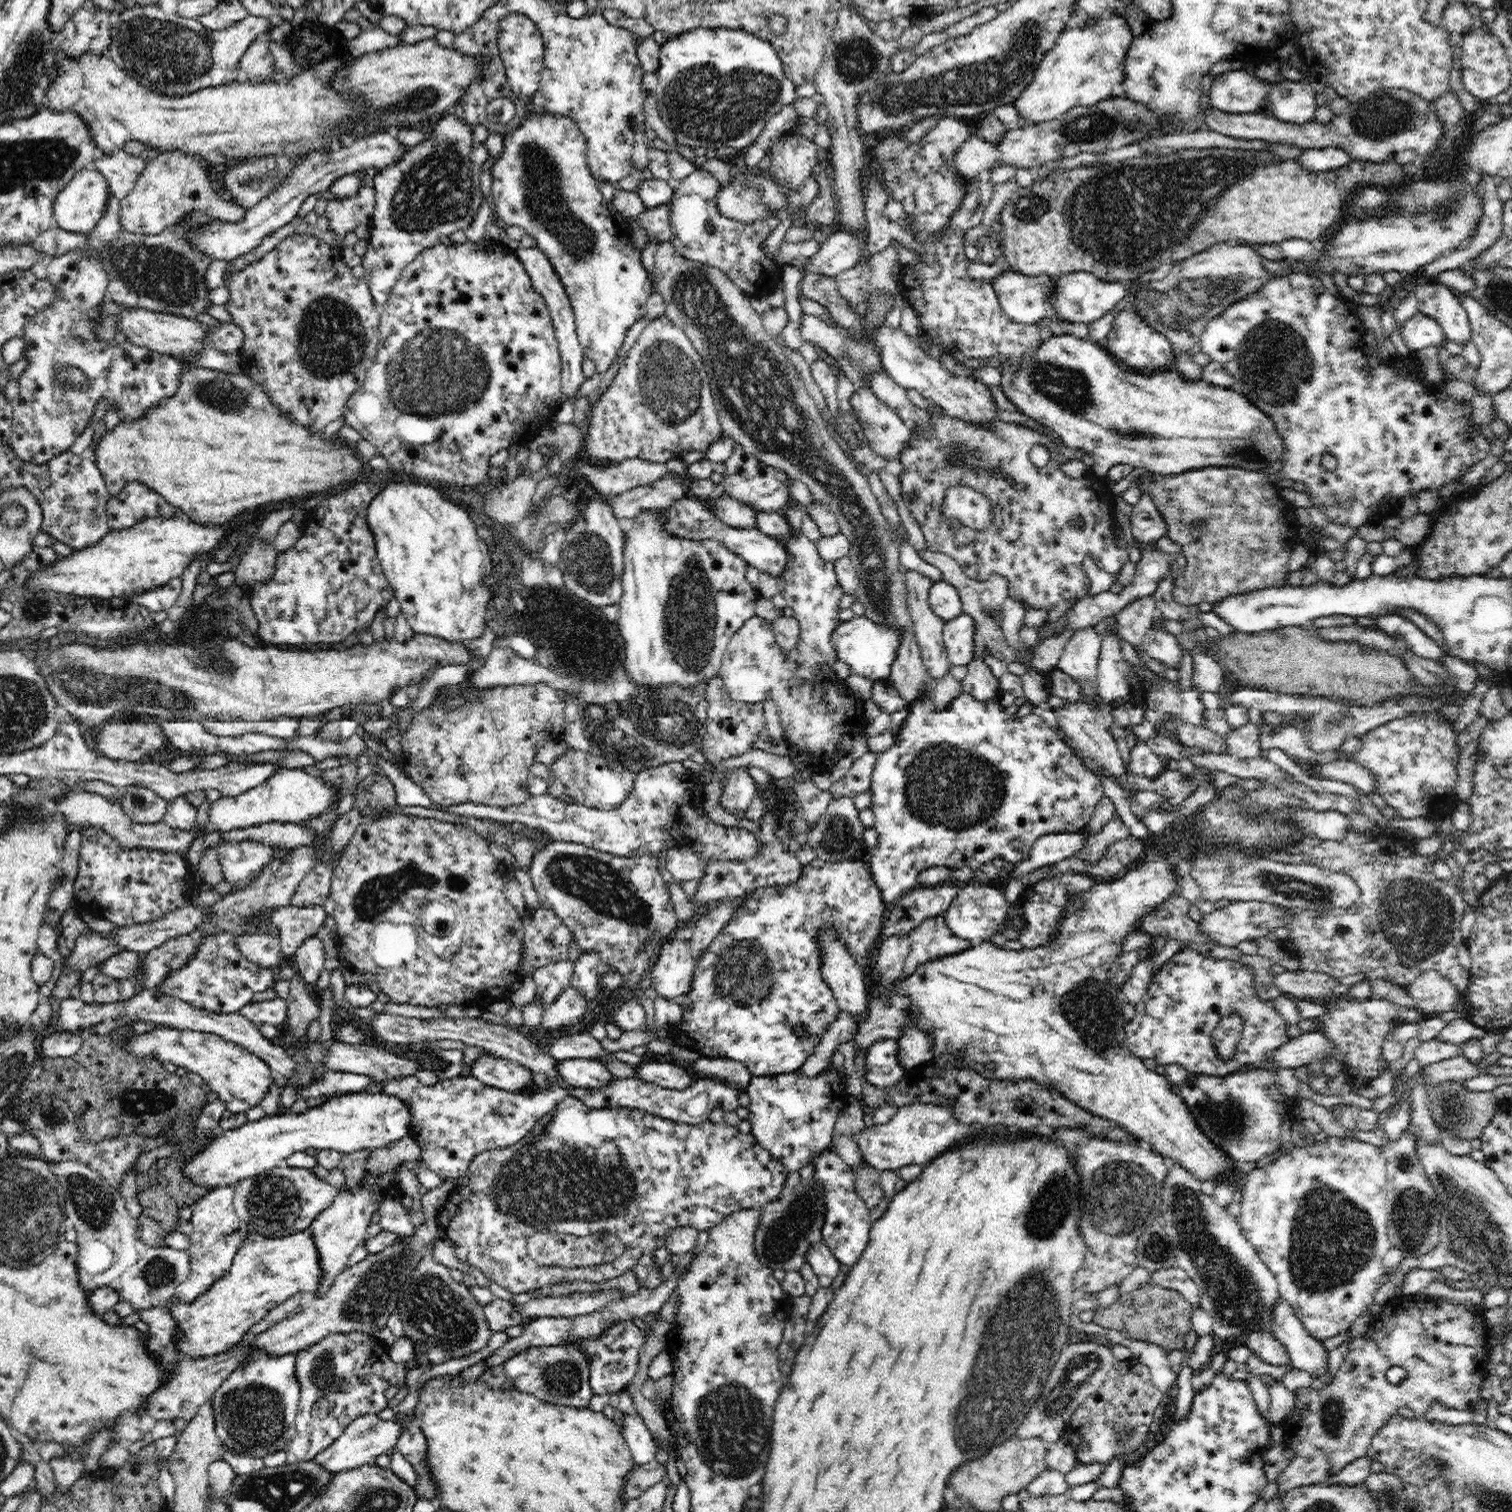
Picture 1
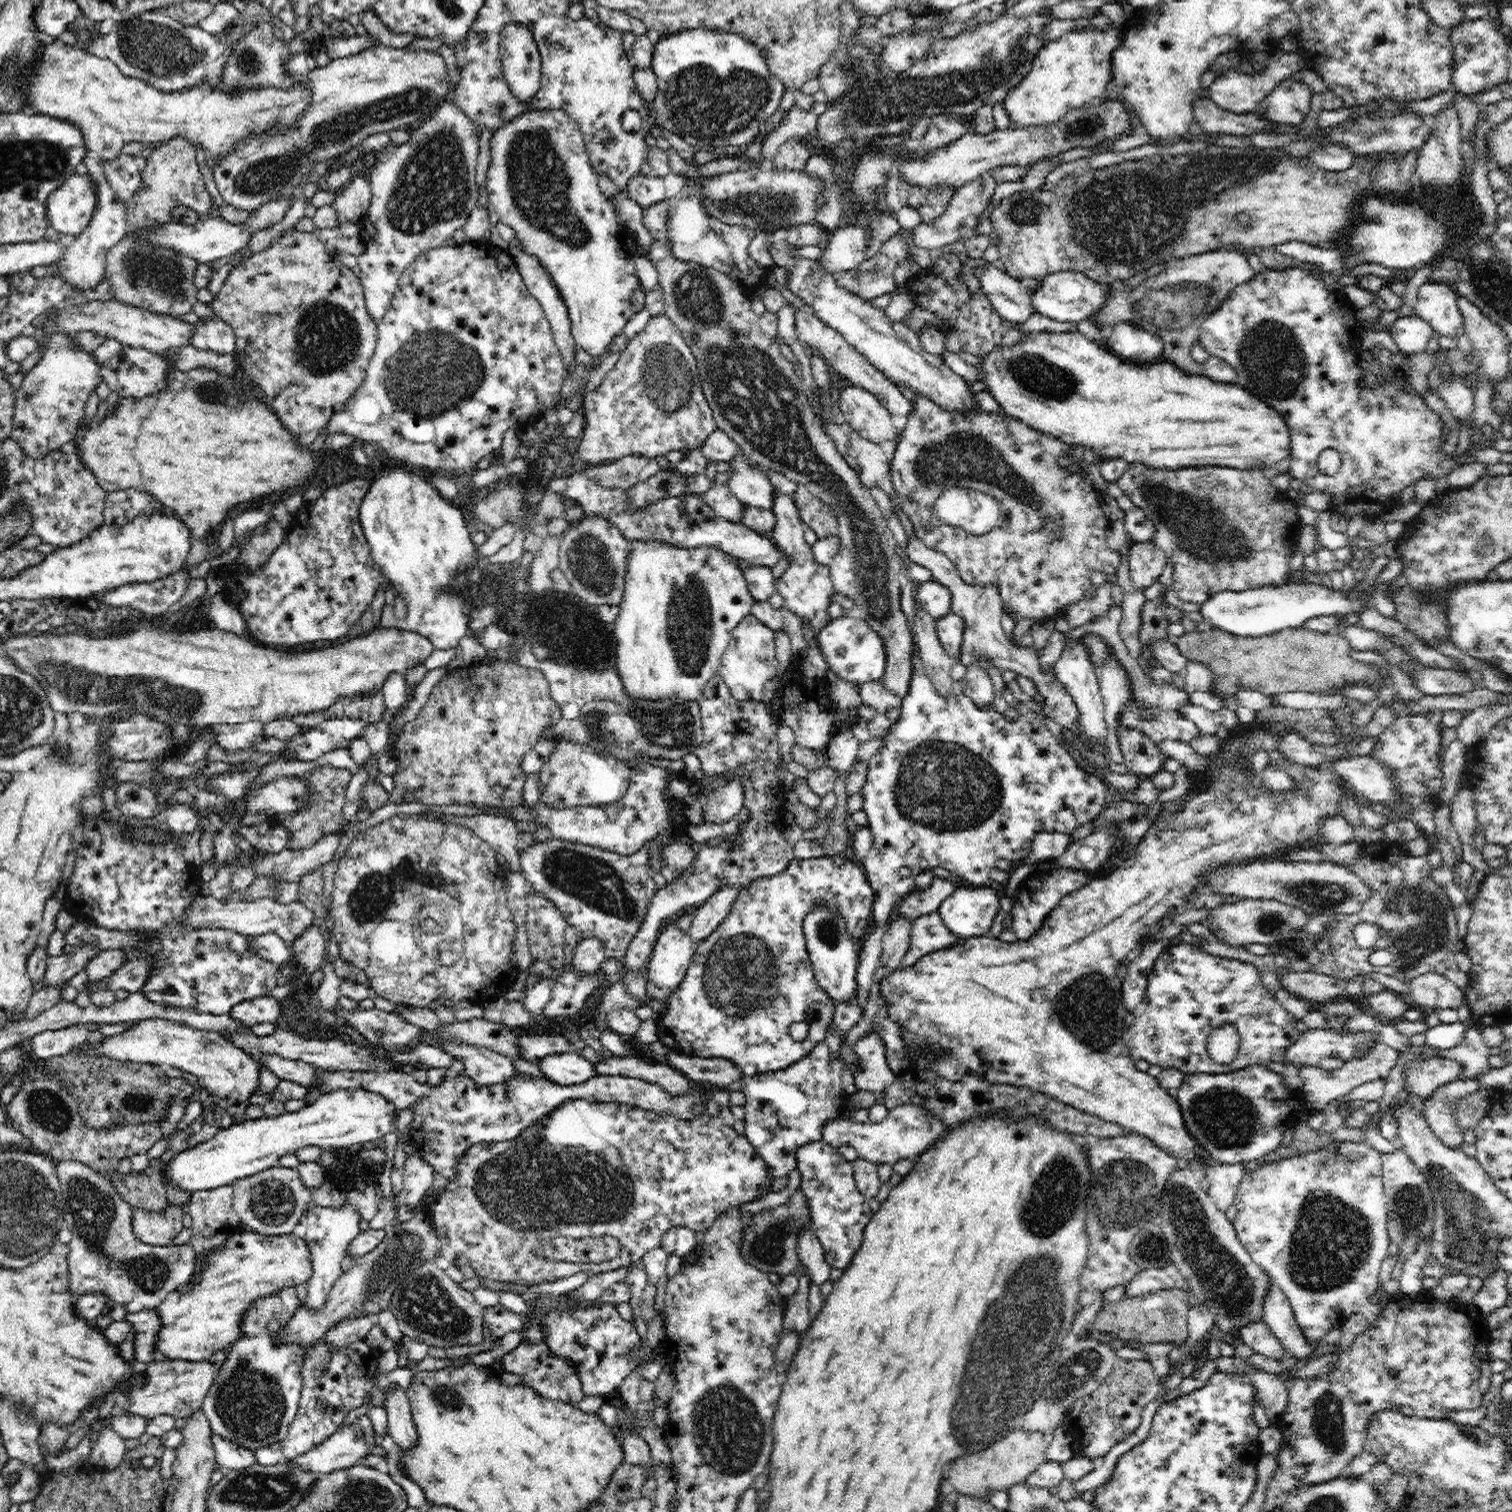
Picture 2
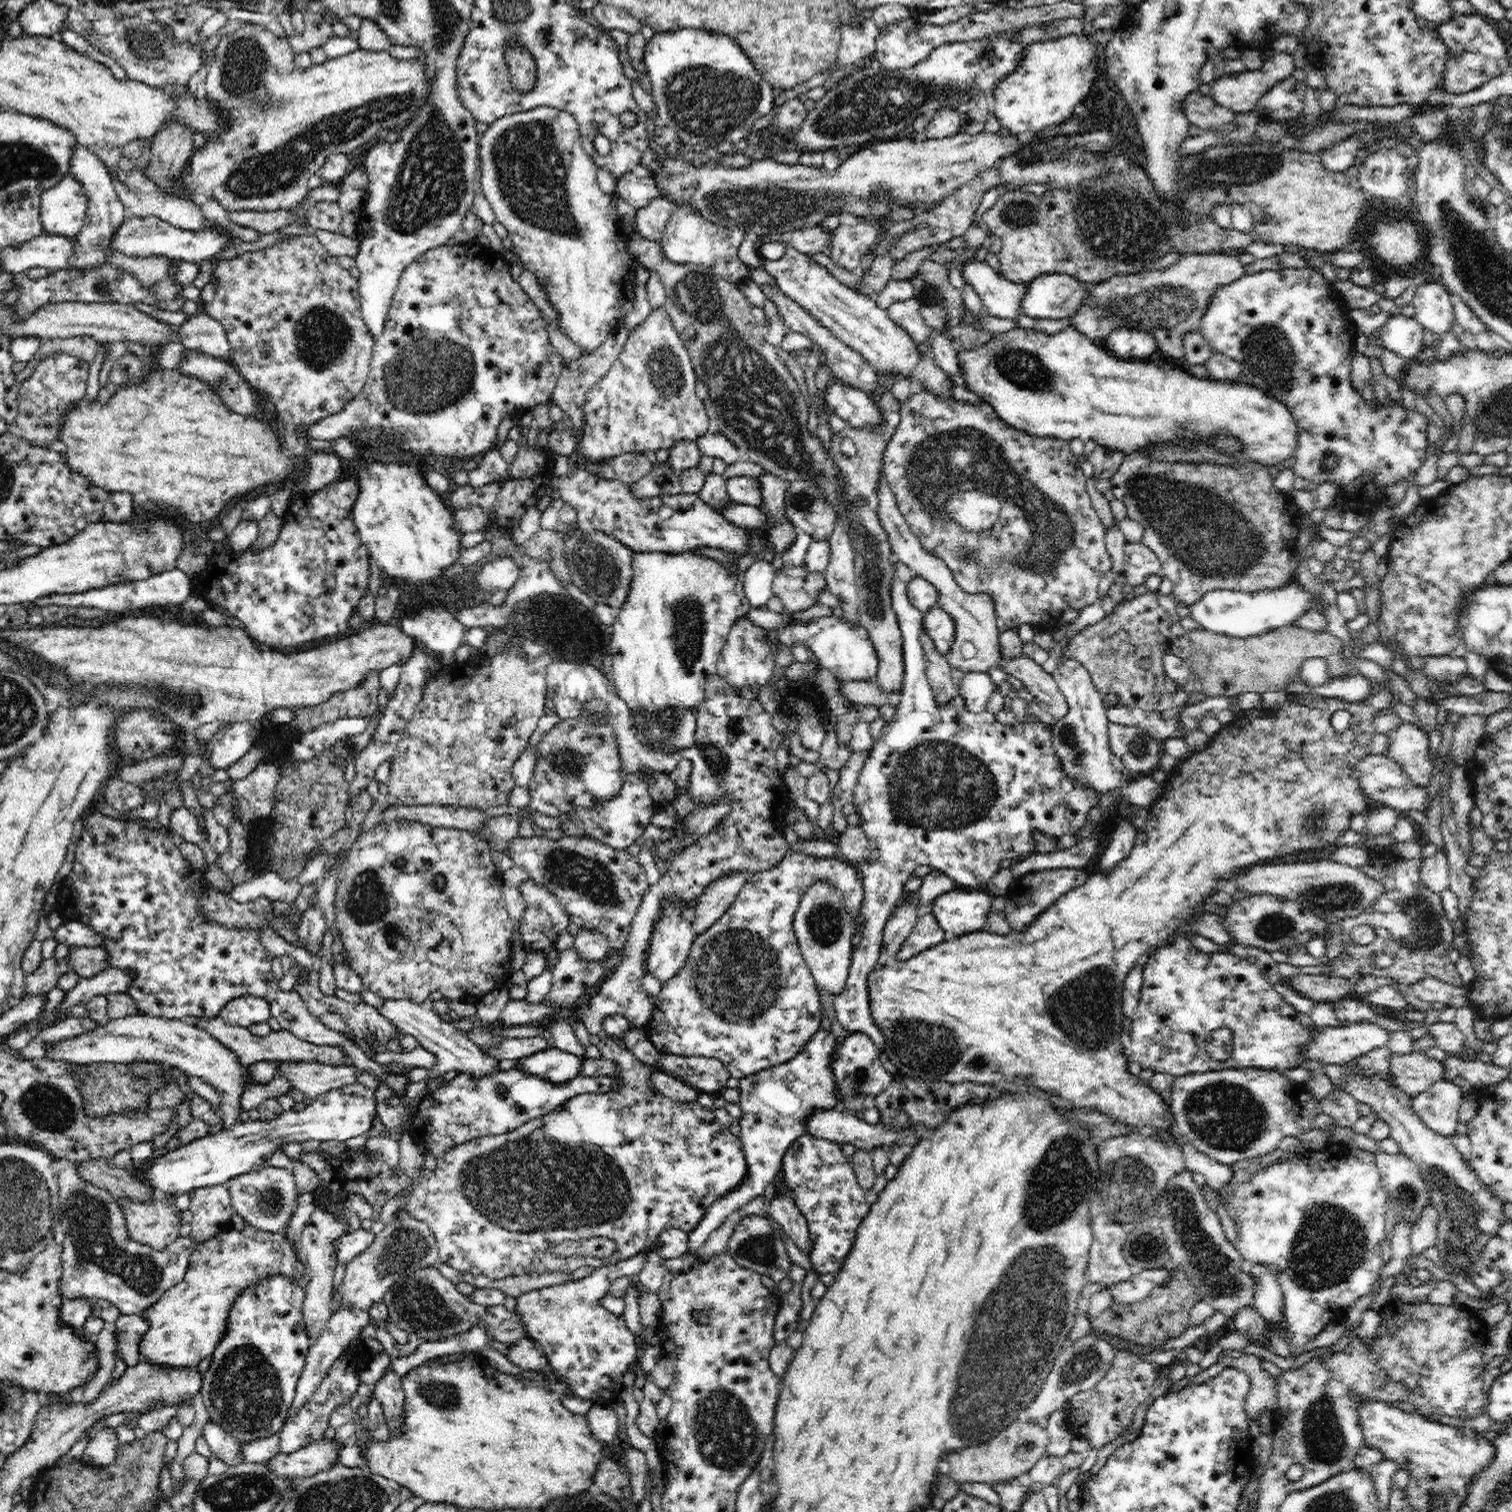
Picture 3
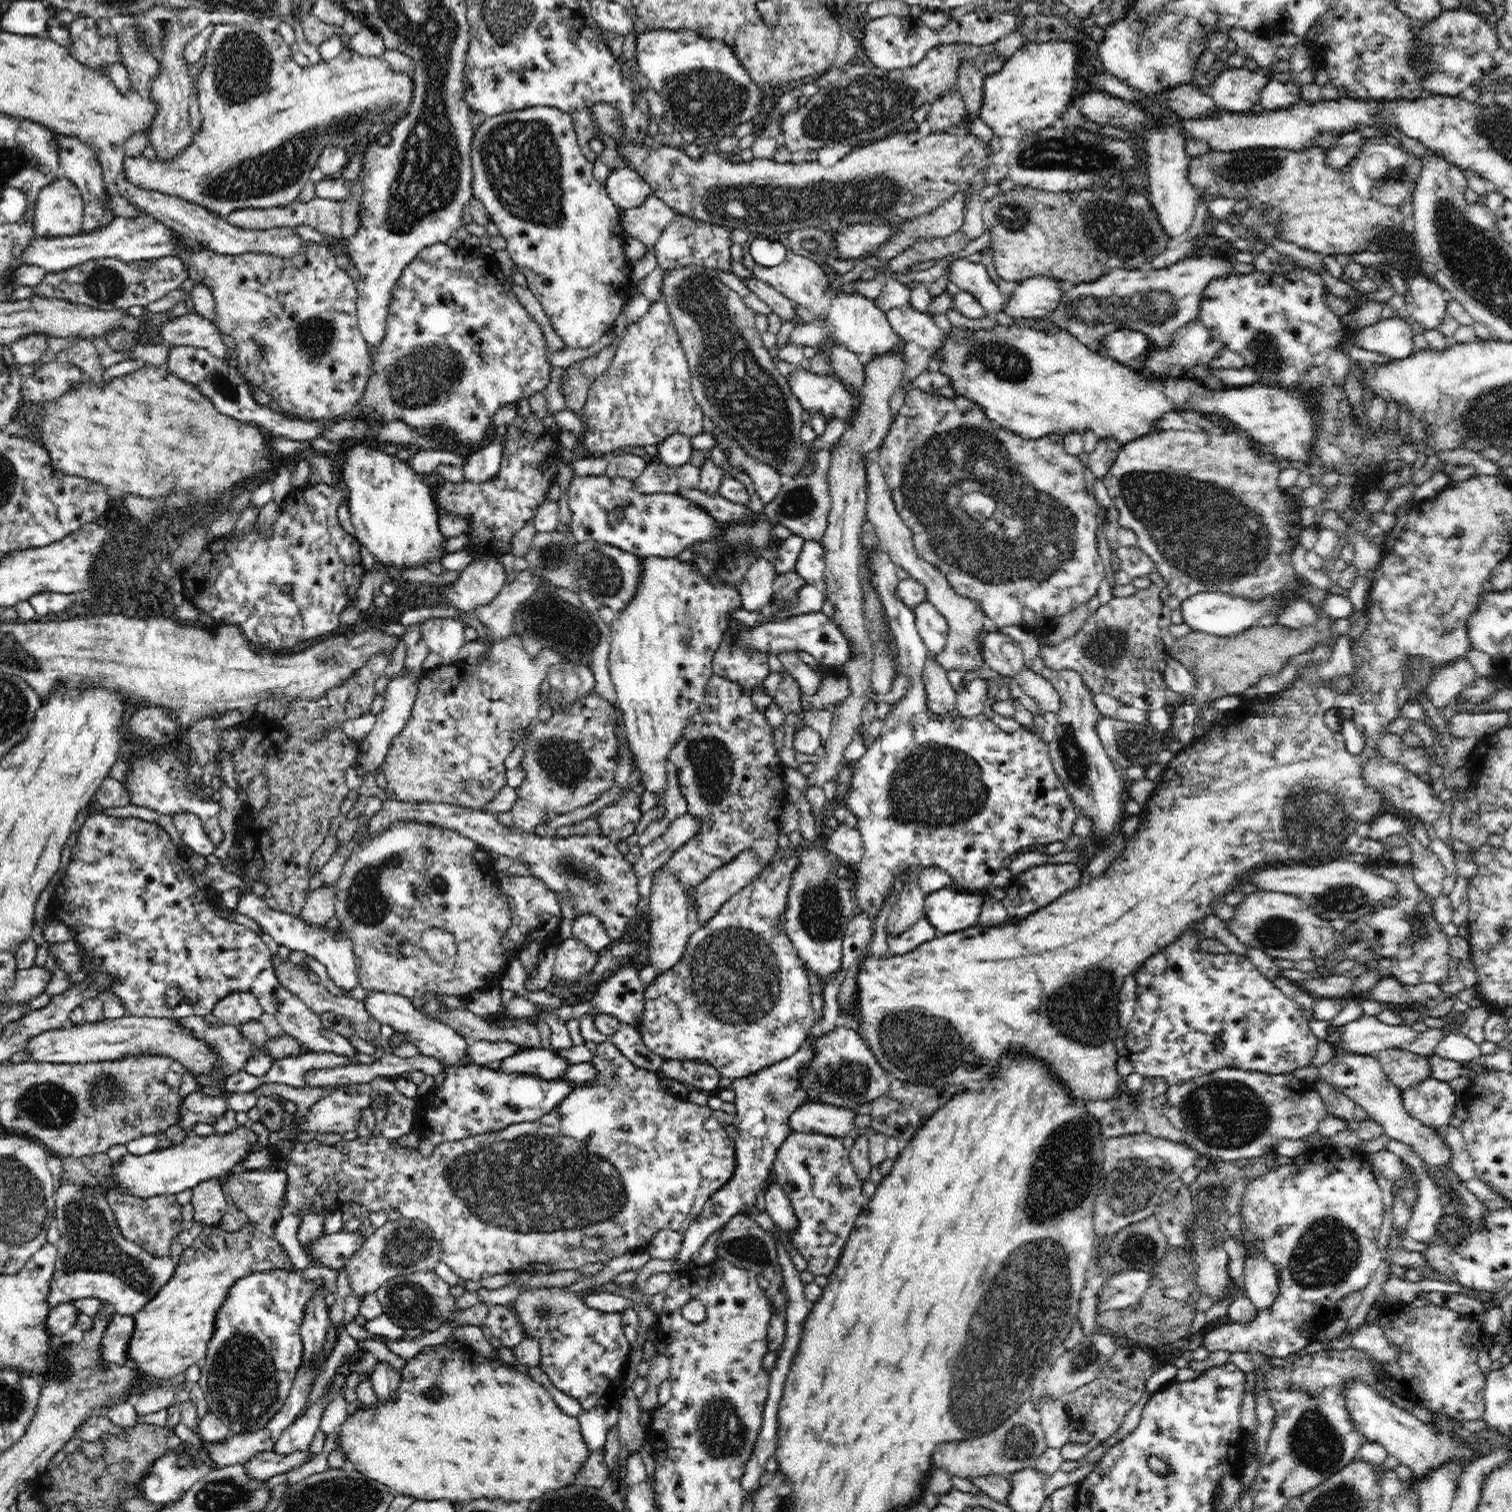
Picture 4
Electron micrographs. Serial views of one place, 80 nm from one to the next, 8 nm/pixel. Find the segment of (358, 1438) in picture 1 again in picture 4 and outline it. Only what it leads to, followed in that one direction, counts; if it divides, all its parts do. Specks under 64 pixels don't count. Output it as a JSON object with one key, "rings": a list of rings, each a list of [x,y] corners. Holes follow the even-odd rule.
{"rings":[[[300,1450],[288,1454],[279,1454],[278,1452],[262,1451],[256,1453],[256,1456],[251,1456],[241,1465],[244,1467],[248,1478],[256,1480],[267,1480],[277,1474],[284,1474],[293,1468],[298,1468],[301,1464],[310,1460],[312,1457],[307,1457],[308,1450]]]}

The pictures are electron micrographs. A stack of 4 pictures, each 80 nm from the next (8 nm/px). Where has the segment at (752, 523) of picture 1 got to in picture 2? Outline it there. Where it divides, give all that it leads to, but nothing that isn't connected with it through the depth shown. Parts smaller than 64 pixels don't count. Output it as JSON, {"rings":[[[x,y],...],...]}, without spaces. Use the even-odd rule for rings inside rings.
{"rings":[[[714,481],[710,488],[700,495],[718,517],[733,523],[741,523],[742,513],[746,505],[742,504],[732,493],[730,487]]]}

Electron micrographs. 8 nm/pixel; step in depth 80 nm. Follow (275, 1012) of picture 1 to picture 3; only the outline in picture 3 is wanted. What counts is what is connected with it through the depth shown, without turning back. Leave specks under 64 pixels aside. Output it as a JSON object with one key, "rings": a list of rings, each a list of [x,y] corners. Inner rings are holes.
{"rings":[[[244,995],[231,1000],[219,1015],[226,1024],[247,1028],[251,1024],[267,1021],[271,1012],[269,1002],[265,998]]]}

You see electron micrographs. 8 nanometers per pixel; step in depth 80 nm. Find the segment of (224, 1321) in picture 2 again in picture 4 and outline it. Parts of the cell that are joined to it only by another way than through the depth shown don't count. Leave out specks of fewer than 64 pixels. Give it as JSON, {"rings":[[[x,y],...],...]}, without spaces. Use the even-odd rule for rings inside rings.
{"rings":[[[243,1225],[237,1231],[227,1232],[224,1229],[221,1229],[219,1226],[212,1227],[204,1227],[204,1230],[200,1233],[200,1236],[194,1240],[194,1244],[192,1244],[192,1248],[188,1248],[186,1252],[182,1256],[180,1256],[179,1264],[175,1268],[175,1275],[172,1276],[167,1283],[164,1283],[162,1288],[159,1290],[159,1293],[156,1294],[152,1300],[149,1300],[148,1304],[144,1305],[133,1317],[135,1322],[135,1329],[128,1343],[127,1355],[129,1358],[129,1364],[135,1366],[135,1370],[139,1370],[139,1374],[143,1376],[144,1382],[142,1385],[150,1385],[150,1387],[160,1387],[164,1385],[165,1382],[174,1382],[179,1377],[183,1376],[184,1371],[190,1366],[194,1366],[194,1364],[201,1364],[205,1358],[205,1354],[207,1351],[208,1341],[213,1337],[214,1332],[214,1321],[216,1316],[216,1311],[219,1309],[219,1306],[222,1306],[230,1287],[238,1278],[242,1278],[247,1274],[252,1274],[253,1272],[266,1272],[272,1271],[276,1269],[284,1269],[288,1271],[295,1271],[294,1266],[292,1266],[292,1261],[290,1258],[284,1254],[286,1250],[282,1250],[282,1246],[272,1238],[272,1236],[268,1236],[268,1234],[264,1234],[264,1229],[261,1227],[257,1227],[256,1229],[252,1228],[248,1225]]]}

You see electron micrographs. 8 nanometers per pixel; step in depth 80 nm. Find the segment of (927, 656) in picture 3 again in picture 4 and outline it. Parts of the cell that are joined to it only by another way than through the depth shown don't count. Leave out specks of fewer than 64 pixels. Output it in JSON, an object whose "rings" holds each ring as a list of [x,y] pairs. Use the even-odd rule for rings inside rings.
{"rings":[[[928,656],[923,681],[928,696],[928,709],[937,716],[944,716],[948,710],[954,710],[957,693],[952,688],[946,674],[948,671],[938,665],[932,656]]]}

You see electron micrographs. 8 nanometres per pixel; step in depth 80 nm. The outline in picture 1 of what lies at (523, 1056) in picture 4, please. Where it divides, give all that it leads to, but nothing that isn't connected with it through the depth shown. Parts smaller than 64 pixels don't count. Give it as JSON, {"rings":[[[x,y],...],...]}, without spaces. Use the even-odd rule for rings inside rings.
{"rings":[[[572,1057],[561,1060],[556,1070],[566,1084],[576,1088],[604,1090],[615,1080],[613,1074],[600,1061],[587,1058]]]}

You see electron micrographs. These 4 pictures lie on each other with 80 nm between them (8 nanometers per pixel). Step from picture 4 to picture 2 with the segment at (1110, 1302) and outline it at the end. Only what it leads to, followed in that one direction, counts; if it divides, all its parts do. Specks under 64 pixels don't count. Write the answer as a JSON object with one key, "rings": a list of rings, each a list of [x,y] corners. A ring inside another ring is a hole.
{"rings":[[[1172,1264],[1163,1269],[1151,1268],[1140,1271],[1131,1281],[1125,1285],[1125,1296],[1142,1296],[1146,1292],[1162,1289],[1179,1288],[1191,1290],[1188,1280]]]}

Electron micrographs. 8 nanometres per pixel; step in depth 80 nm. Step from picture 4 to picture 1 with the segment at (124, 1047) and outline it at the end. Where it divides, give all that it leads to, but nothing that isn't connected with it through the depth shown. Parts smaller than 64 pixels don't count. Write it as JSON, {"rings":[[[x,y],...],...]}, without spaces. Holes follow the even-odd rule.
{"rings":[[[156,1025],[148,1033],[139,1034],[138,1040],[132,1044],[132,1053],[155,1056],[161,1064],[171,1062],[177,1067],[185,1068],[187,1072],[198,1074],[211,1090],[218,1094],[219,1101],[226,1105],[226,1109],[234,1115],[246,1113],[260,1104],[268,1092],[268,1087],[274,1083],[274,1073],[262,1057],[216,1034]]]}

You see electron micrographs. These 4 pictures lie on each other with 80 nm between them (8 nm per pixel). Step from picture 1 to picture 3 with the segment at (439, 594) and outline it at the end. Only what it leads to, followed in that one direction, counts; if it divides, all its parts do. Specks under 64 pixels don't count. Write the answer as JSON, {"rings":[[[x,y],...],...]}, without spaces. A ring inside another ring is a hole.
{"rings":[[[363,460],[358,466],[360,488],[355,500],[355,527],[385,576],[414,584],[426,584],[442,576],[442,570],[459,562],[460,533],[452,526],[453,510],[428,486],[424,476],[411,465]],[[422,608],[397,626],[402,633],[423,642],[429,651],[440,655],[438,662],[444,666],[455,663],[455,651],[463,644],[468,630],[456,614],[452,616],[446,608]]]}

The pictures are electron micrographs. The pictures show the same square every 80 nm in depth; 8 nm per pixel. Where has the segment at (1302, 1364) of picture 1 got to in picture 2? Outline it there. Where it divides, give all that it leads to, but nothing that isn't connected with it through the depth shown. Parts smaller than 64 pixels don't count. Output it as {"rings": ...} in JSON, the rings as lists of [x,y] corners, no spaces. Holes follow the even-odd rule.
{"rings":[[[1274,1284],[1267,1292],[1266,1305],[1263,1306],[1263,1321],[1281,1342],[1285,1351],[1294,1356],[1296,1361],[1310,1356],[1316,1349],[1312,1347],[1312,1341],[1300,1330],[1286,1295]]]}

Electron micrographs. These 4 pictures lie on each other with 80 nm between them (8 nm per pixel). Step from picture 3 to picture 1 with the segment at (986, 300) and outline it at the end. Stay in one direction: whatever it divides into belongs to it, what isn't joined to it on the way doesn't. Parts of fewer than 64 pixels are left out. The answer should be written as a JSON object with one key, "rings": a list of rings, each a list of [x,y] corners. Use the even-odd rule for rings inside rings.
{"rings":[[[1006,271],[1006,274],[1000,274],[990,281],[994,293],[999,297],[1000,305],[1003,311],[1014,321],[1024,324],[1034,324],[1042,318],[1054,318],[1062,324],[1068,322],[1068,317],[1060,315],[1056,305],[1054,305],[1053,295],[1057,290],[1057,278],[1050,277],[1045,273],[1041,276],[1025,276],[1022,273]]]}

